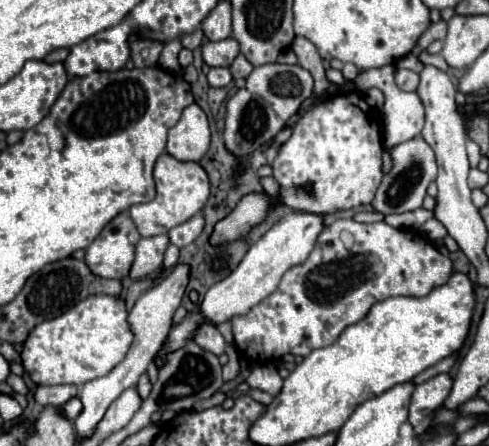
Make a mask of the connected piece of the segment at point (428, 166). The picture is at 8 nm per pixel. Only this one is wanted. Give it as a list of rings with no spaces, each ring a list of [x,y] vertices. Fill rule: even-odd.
[[[410,139],[406,143],[400,143],[394,147],[392,161],[394,167],[388,175],[384,175],[372,207],[378,213],[406,213],[412,209],[422,207],[422,199],[426,197],[426,187],[430,181],[436,179],[436,161],[434,161],[434,151],[430,151],[430,145],[424,139]]]

